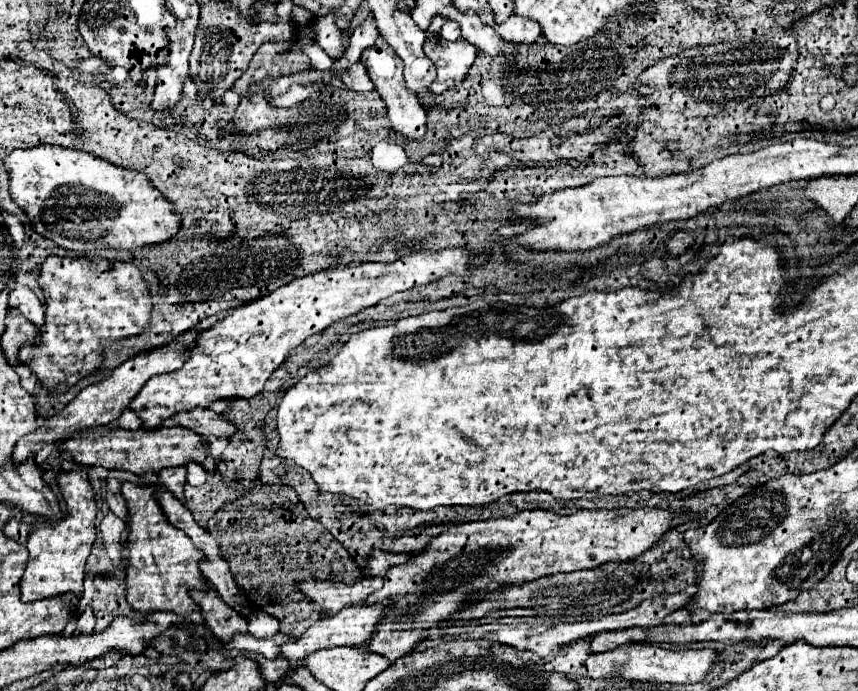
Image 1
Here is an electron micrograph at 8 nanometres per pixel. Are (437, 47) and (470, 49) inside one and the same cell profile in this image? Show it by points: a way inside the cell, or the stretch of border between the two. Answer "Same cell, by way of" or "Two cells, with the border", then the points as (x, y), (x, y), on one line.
Same cell, by way of (452, 55)

